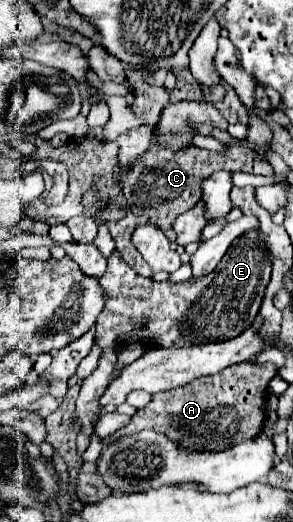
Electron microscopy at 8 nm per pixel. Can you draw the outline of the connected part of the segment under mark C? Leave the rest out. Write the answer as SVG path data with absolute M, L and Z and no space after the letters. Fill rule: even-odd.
M81 137L77 139L77 143L73 141L65 147L53 149L53 153L59 161L65 161L69 169L69 195L65 203L81 203L83 195L89 189L101 193L101 199L105 199L105 225L109 227L111 237L115 239L115 247L125 263L129 263L129 237L137 225L155 223L157 229L161 229L169 239L173 239L173 221L199 201L199 185L211 173L225 169L231 173L245 171L253 175L271 175L273 171L271 165L259 161L259 157L251 153L251 149L241 145L229 147L223 153L197 147L177 149L177 153L173 153L171 149L161 149L161 145L151 145L137 161L133 161L129 171L121 171L119 149L115 143L109 141L103 143Z

